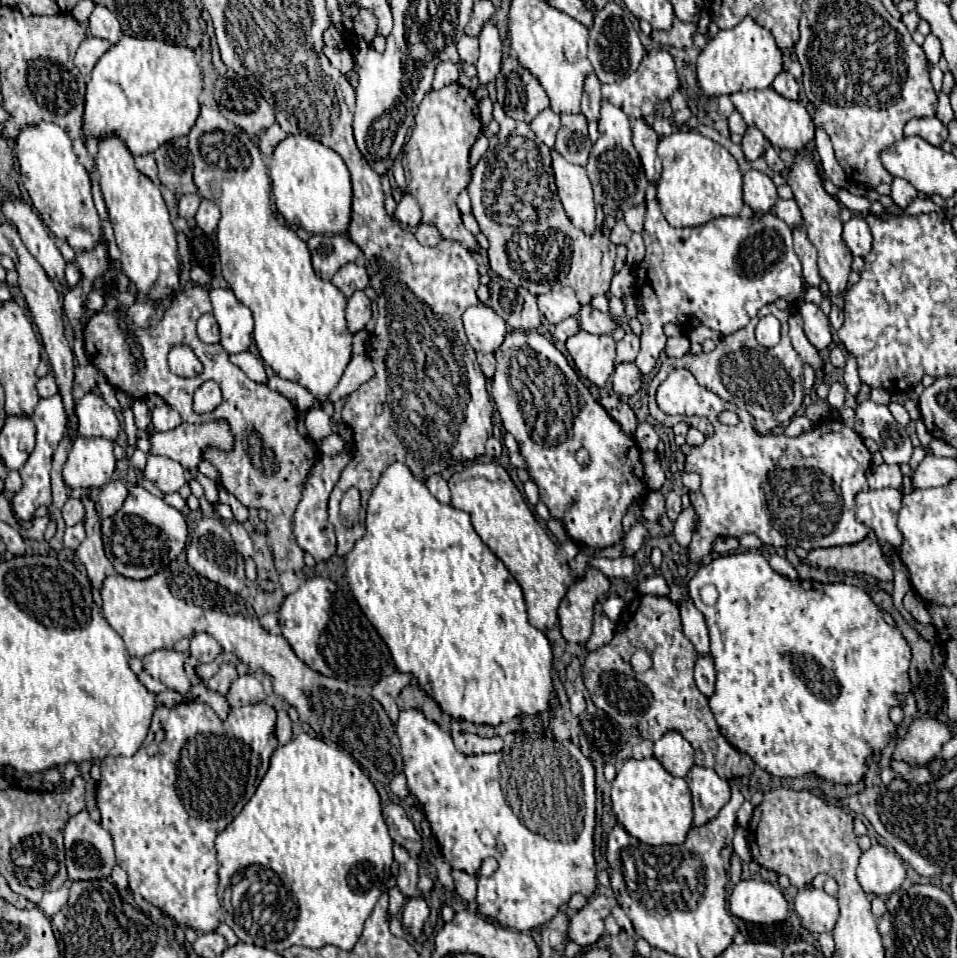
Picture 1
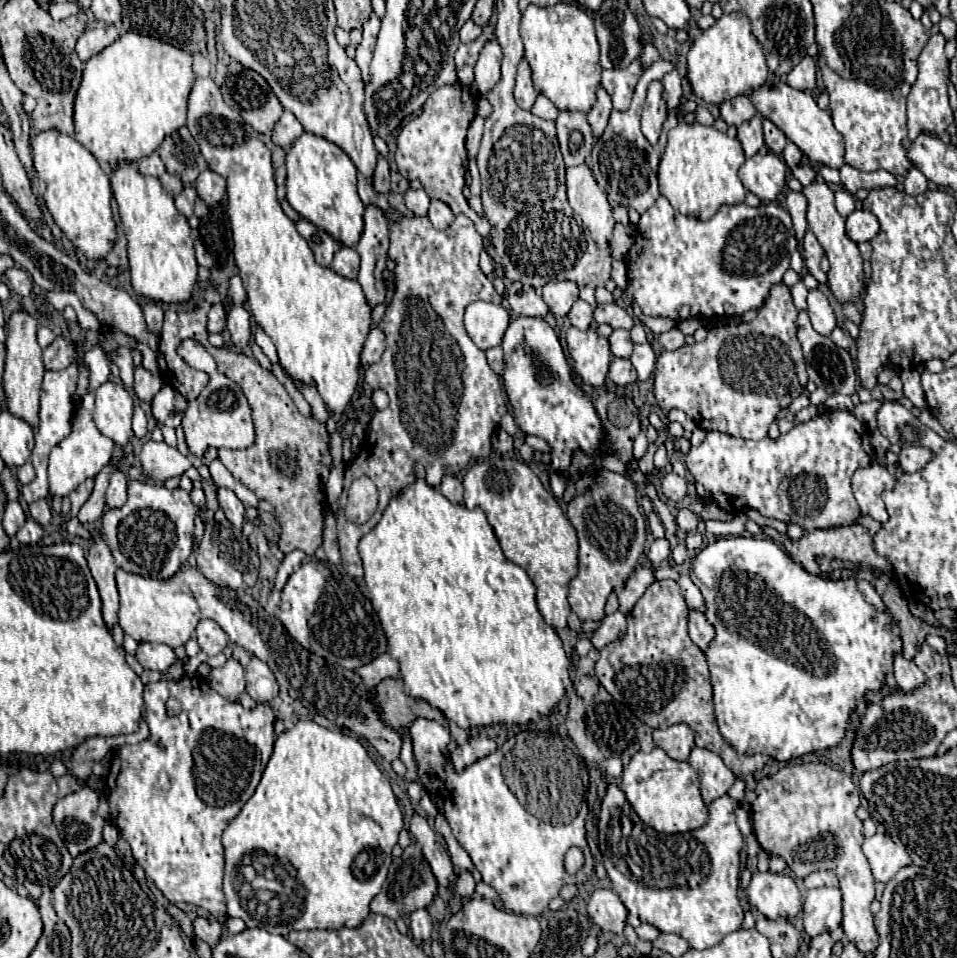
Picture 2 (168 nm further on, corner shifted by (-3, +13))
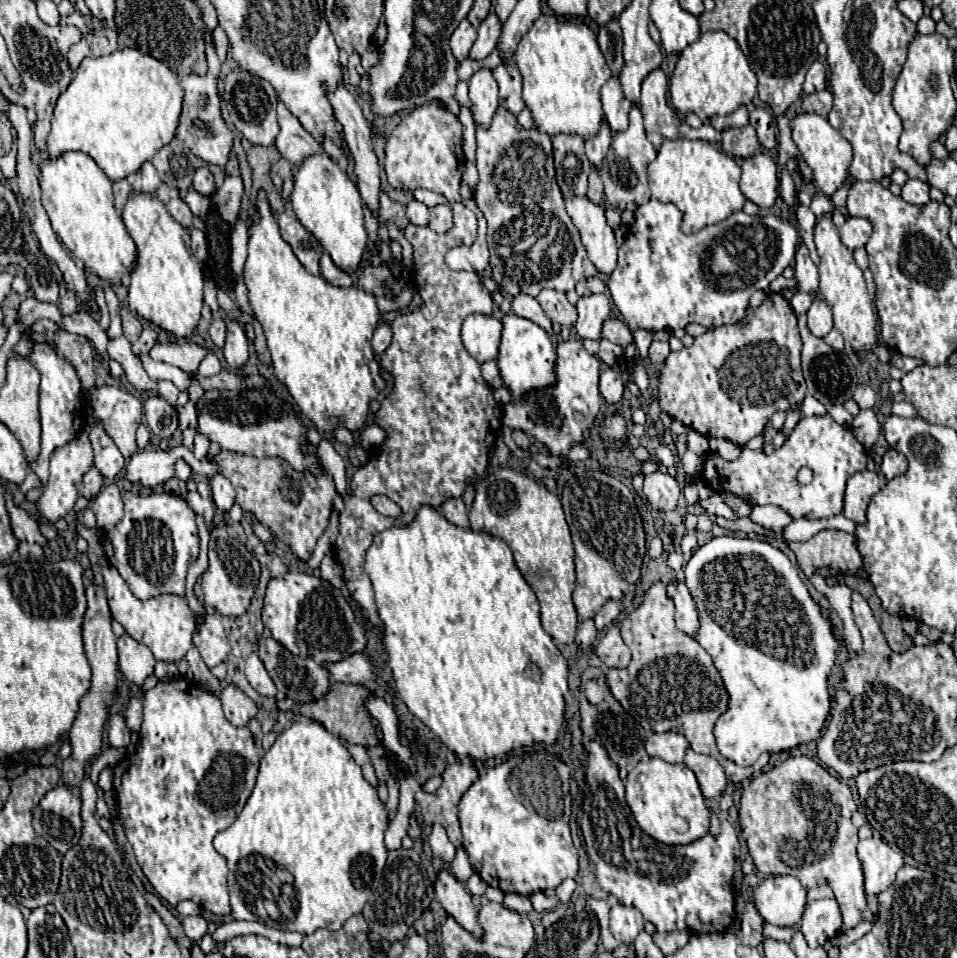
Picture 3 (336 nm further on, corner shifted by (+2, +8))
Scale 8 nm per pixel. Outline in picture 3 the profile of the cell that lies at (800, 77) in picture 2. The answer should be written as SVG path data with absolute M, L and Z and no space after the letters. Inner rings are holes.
M814 62L810 70L806 72L806 82L804 82L804 94L812 94L816 90L824 90L828 86L826 82L826 66L822 62Z

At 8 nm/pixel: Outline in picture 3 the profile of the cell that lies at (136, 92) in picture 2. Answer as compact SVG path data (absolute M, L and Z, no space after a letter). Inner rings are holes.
M116 50L102 58L84 58L70 86L58 96L46 146L50 158L70 150L86 152L116 182L134 174L176 136L182 88L176 74L160 60L134 50Z

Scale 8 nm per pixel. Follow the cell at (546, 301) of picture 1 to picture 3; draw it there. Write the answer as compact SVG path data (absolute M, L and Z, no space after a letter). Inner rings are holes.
M542 290L538 294L538 302L544 312L550 316L552 322L560 326L574 326L576 324L576 306L566 300L564 292L558 290Z

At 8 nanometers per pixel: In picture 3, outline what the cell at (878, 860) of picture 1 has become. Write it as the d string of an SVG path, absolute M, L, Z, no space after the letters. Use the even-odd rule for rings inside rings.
M876 832L870 840L858 842L858 858L864 870L866 894L880 894L896 880L896 872L904 866L902 854L892 850Z

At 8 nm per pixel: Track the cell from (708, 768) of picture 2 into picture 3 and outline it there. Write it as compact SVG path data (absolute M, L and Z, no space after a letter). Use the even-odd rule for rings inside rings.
M688 748L684 764L696 774L704 798L714 800L724 792L726 774L724 774L724 768L718 764L716 758L706 756L706 754L698 754L692 748Z

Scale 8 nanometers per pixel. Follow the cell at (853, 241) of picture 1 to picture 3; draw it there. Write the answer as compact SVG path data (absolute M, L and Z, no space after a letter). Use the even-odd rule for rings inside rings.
M848 216L844 226L840 228L840 240L844 242L844 246L850 252L866 246L870 234L872 234L872 224L866 218L850 218Z

